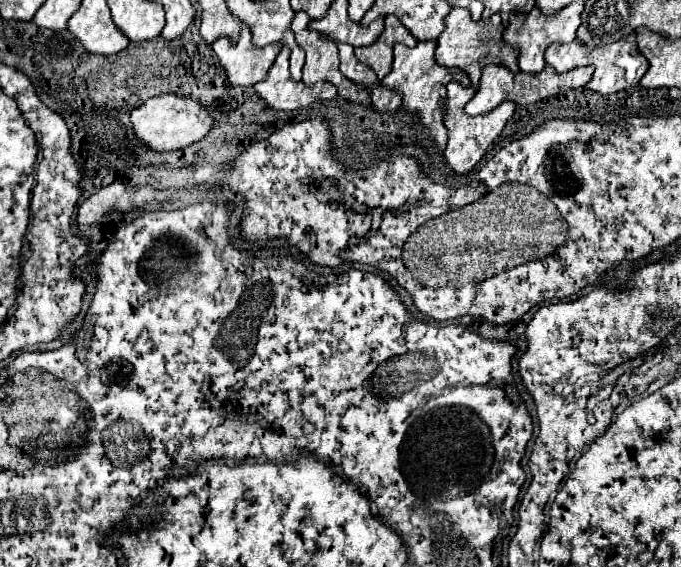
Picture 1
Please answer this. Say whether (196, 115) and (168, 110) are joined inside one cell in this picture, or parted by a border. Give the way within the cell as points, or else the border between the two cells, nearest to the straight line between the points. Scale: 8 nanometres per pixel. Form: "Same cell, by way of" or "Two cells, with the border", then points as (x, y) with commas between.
Same cell, by way of (192, 120)

